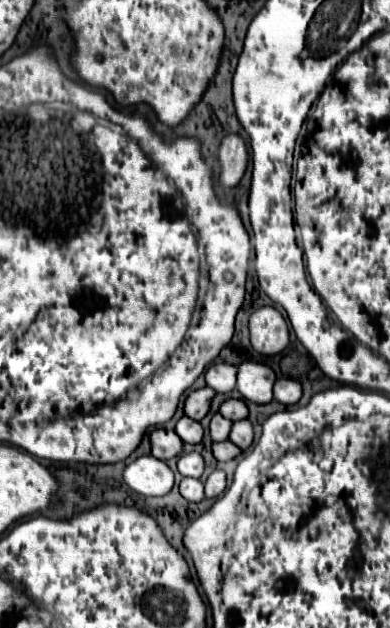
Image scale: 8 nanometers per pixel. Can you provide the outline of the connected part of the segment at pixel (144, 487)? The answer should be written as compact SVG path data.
M147 455L127 465L123 481L139 495L161 497L173 489L173 471L167 467L165 461Z

